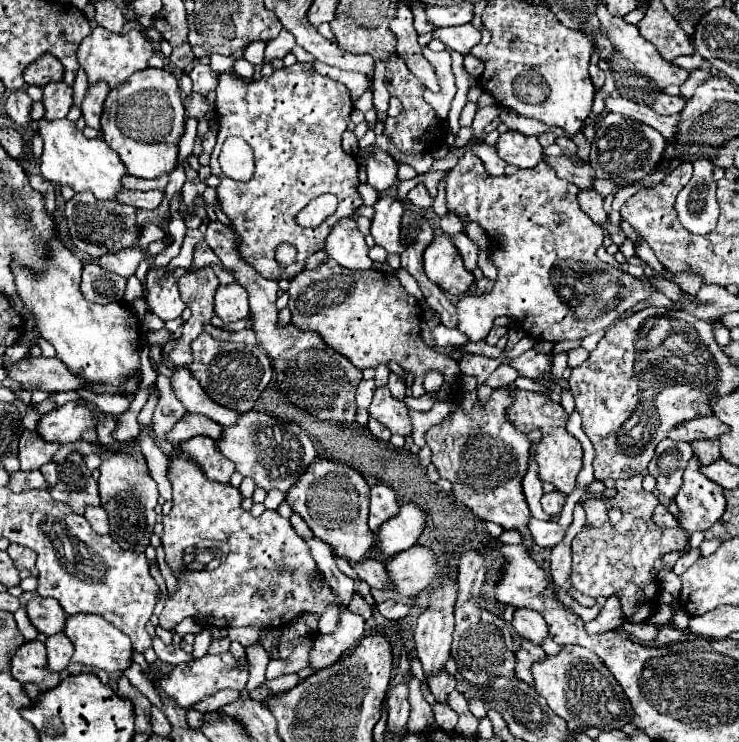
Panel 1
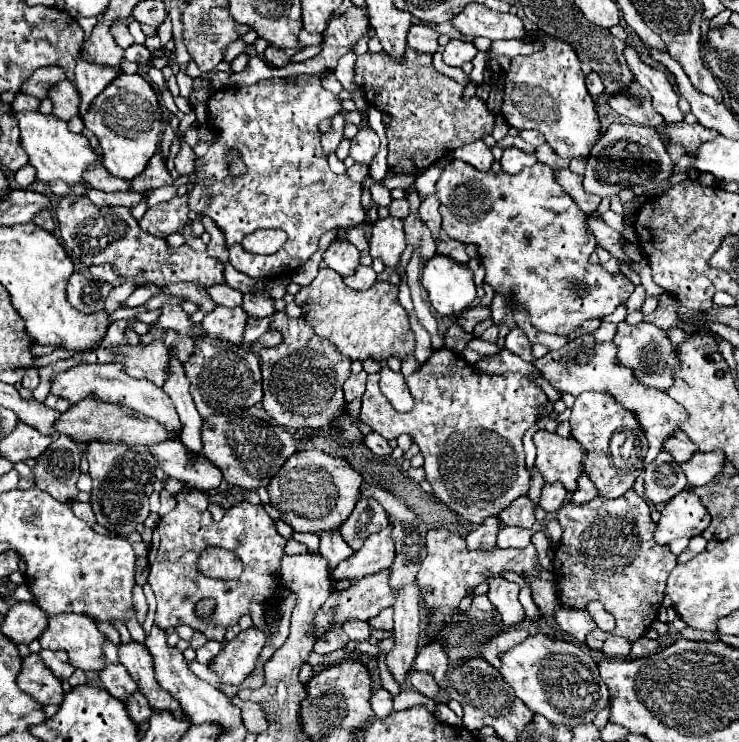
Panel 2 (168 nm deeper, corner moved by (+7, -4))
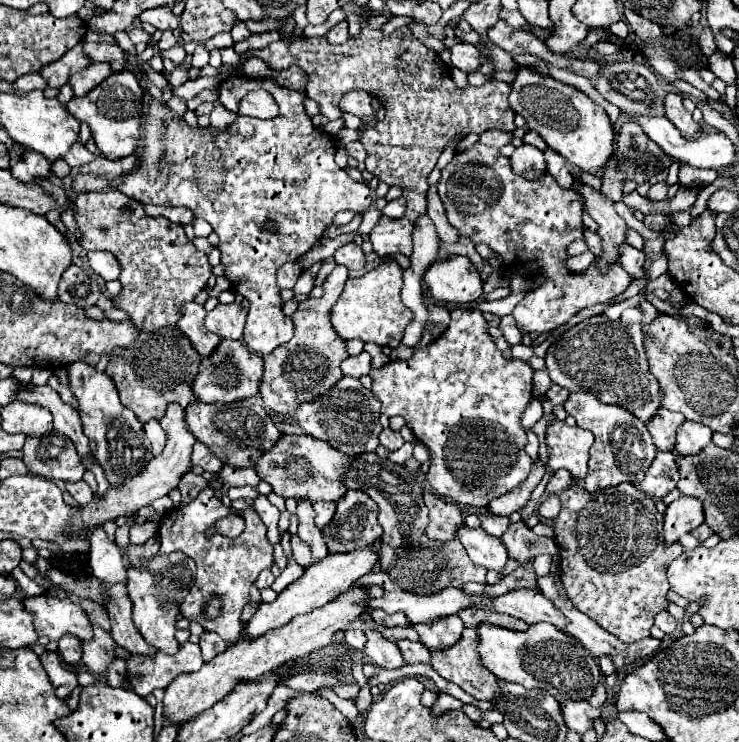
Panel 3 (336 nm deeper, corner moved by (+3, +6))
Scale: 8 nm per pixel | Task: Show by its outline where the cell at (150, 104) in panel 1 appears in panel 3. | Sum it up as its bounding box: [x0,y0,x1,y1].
[66,71,142,159]

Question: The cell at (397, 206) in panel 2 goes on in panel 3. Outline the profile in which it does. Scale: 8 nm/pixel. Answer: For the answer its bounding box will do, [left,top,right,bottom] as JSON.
[382,197,406,217]

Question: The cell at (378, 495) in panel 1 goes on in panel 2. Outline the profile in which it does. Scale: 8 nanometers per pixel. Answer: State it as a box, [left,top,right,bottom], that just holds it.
[340,499,388,551]

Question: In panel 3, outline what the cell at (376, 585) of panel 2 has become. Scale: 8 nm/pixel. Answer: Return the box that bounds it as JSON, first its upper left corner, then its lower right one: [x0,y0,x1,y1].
[164,587,382,725]

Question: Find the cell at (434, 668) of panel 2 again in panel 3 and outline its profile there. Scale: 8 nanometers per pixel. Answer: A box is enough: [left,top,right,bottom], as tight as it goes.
[412,615,464,649]

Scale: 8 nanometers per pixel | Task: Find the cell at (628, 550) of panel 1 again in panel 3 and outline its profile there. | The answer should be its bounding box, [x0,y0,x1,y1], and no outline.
[554,483,682,643]

